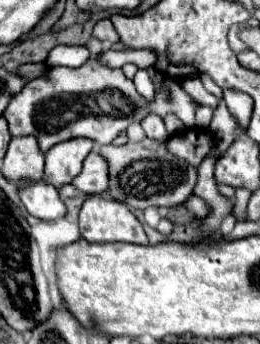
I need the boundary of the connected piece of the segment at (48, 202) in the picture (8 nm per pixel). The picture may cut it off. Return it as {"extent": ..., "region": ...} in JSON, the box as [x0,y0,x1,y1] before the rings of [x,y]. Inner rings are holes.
{"extent":[19,180,67,220],"region":[[[43,180],[29,184],[19,190],[21,202],[25,204],[27,212],[41,220],[57,220],[67,216],[67,206],[61,200],[57,188],[53,184],[45,184]]]}

